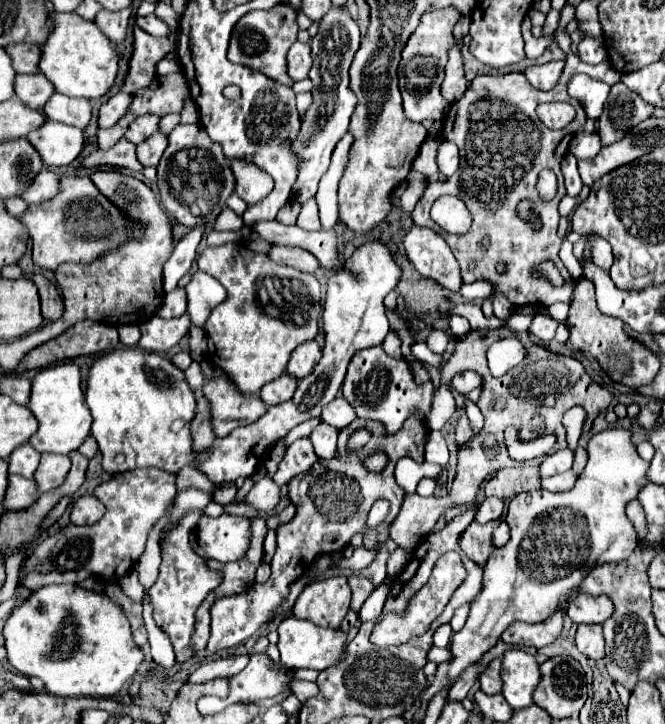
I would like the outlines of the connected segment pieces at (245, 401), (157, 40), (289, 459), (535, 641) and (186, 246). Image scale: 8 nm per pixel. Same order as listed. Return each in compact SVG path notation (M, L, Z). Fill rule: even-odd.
M228 379L206 381L202 393L210 403L212 427L218 437L226 437L232 429L250 425L266 413L266 405L258 395L240 393Z
M134 25L134 53L128 63L128 73L120 87L120 93L134 95L150 85L156 77L156 63L166 57L174 47L166 37L152 37Z
M302 437L298 441L294 441L288 449L286 449L286 455L284 459L280 461L278 465L278 471L272 475L272 481L280 487L284 487L294 475L300 475L300 473L306 473L314 461L316 461L316 453L312 449L312 441L310 437Z
M568 601L564 603L564 607L560 611L556 611L548 621L544 623L536 623L536 625L528 625L528 623L514 623L510 625L504 633L502 633L502 641L508 645L516 645L516 647L544 647L548 643L552 643L560 633L562 633L562 611L566 609Z
M198 225L196 229L188 231L176 243L170 259L164 265L164 291L176 289L176 283L180 281L180 277L184 277L190 271L192 261L196 259L196 247L198 247L198 243L200 243L200 239L208 227L210 225Z

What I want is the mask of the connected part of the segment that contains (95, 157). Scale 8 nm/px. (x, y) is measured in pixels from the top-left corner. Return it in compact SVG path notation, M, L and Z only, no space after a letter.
M120 139L112 149L102 151L102 149L94 149L80 167L88 169L88 167L98 167L98 165L116 165L116 167L126 167L126 169L134 169L140 171L142 165L136 159L136 145L132 145L126 139Z

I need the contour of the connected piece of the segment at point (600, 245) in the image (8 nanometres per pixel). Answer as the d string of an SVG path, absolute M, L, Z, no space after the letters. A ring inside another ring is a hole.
M594 237L594 239L590 241L590 245L592 245L592 261L594 261L594 265L598 265L598 267L610 271L612 261L614 261L610 243L604 241L602 237Z

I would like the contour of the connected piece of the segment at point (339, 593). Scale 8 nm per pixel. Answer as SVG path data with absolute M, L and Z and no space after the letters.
M344 575L312 581L304 587L296 605L294 617L308 619L320 627L340 627L350 607L350 587Z

